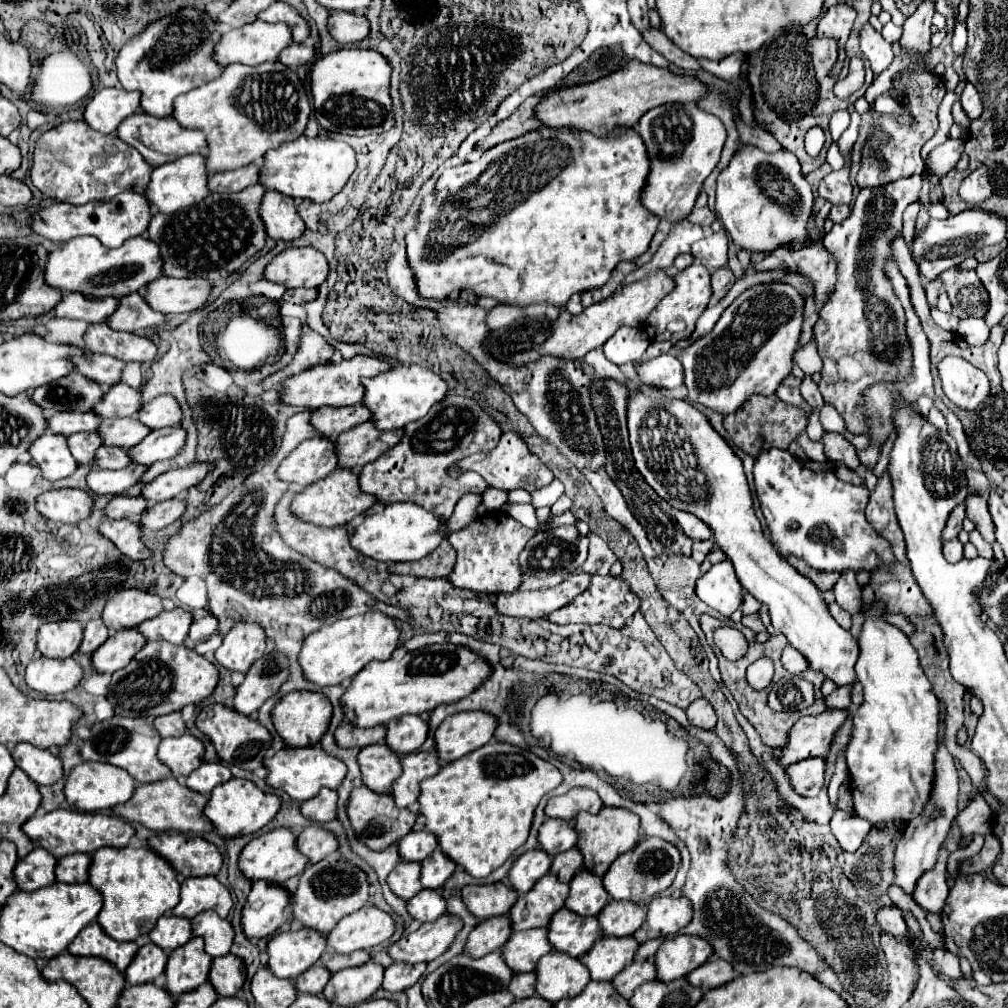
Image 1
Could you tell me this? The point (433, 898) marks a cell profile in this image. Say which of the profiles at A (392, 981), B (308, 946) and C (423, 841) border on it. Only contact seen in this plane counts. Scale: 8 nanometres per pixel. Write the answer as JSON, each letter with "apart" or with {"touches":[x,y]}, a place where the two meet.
{"A":"apart","B":"apart","C":"apart"}

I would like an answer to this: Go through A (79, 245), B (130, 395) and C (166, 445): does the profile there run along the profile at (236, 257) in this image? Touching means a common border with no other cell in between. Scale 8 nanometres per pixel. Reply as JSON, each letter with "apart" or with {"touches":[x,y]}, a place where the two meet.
{"A":{"touches":[160,250]},"B":"apart","C":"apart"}

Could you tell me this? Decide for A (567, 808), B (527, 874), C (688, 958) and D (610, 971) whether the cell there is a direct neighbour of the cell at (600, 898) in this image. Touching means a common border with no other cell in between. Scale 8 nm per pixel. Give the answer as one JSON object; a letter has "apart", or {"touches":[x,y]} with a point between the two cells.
{"A":"apart","B":"apart","C":"apart","D":"apart"}

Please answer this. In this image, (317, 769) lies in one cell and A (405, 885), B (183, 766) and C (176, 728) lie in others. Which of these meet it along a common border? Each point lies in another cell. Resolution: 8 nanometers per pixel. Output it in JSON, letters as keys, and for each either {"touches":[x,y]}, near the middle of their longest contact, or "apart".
{"A":"apart","B":"apart","C":"apart"}

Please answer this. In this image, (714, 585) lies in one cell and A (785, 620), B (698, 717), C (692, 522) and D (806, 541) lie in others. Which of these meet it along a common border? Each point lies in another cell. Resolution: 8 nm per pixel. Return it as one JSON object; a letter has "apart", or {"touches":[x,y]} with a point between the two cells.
{"A":{"touches":[736,574]},"B":"apart","C":"apart","D":"apart"}

